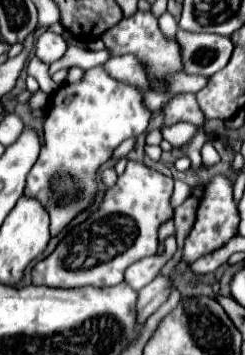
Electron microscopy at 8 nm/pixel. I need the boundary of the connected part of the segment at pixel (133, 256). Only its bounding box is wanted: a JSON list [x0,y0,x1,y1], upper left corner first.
[31,162,173,288]

